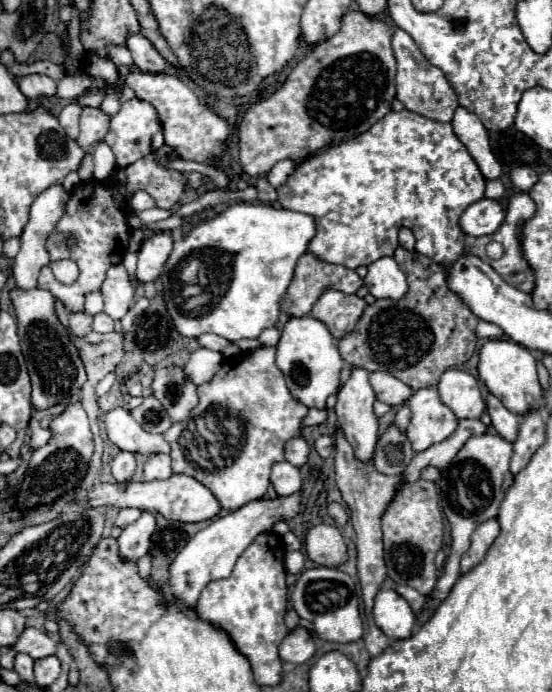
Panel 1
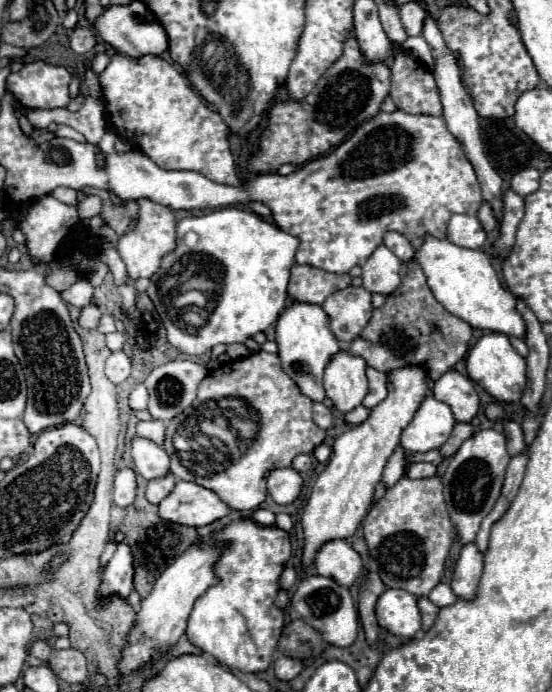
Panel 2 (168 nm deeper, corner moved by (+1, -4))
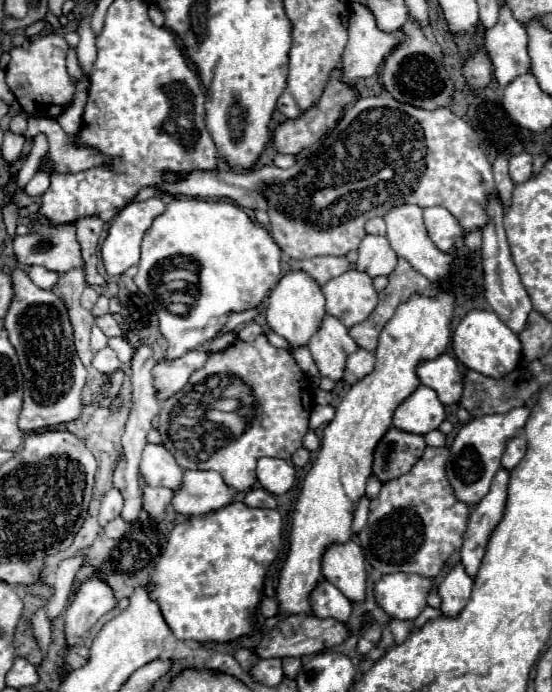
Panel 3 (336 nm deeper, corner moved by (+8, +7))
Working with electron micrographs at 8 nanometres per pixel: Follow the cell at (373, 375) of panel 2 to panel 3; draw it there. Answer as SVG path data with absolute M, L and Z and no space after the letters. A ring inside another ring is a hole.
M357 349L347 359L347 369L345 369L343 381L349 385L355 385L355 381L361 381L363 377L367 377L367 373L371 373L373 367L375 367L375 355L371 351Z

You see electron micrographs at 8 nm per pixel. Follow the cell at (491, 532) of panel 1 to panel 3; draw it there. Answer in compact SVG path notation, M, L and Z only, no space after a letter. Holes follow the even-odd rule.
M457 563L447 577L441 581L441 585L437 587L439 595L441 595L441 611L443 615L455 617L469 601L471 597L471 589L473 589L473 579L467 575L463 563Z

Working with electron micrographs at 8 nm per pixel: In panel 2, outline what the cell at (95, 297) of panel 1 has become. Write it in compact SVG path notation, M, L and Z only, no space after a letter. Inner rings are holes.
M80 278L80 280L76 280L70 288L62 290L60 296L62 296L62 300L68 302L68 304L78 306L78 308L84 308L86 304L92 302L92 292L94 292L92 284L90 284L86 278L84 278L84 280Z

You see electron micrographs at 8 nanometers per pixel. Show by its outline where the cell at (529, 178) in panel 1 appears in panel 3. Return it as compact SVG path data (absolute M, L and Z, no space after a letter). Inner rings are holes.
M521 153L521 155L513 155L509 159L509 175L515 183L523 183L531 177L533 173L533 157L529 153Z

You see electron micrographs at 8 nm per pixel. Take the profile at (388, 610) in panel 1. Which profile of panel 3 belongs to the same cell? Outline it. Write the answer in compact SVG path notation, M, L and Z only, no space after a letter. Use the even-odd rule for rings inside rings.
M391 573L383 575L375 583L377 605L393 619L413 621L425 603L431 589L431 579L413 573Z

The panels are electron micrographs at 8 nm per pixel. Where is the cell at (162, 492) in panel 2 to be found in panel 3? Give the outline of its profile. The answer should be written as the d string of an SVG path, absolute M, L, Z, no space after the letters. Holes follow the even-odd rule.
M145 485L143 487L143 509L155 519L163 519L165 513L171 509L169 505L171 497L173 497L173 491L167 487Z

